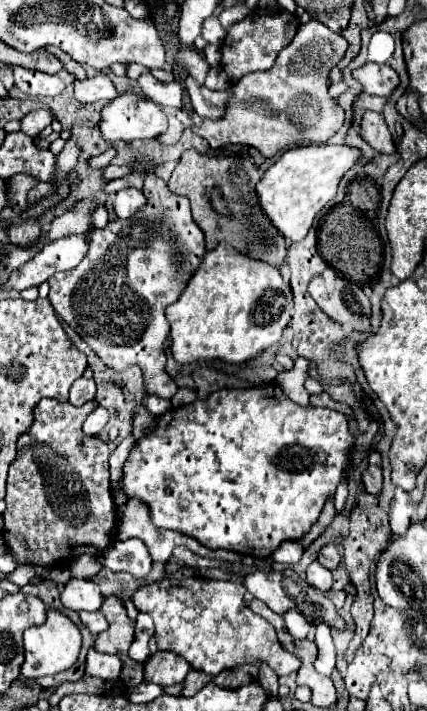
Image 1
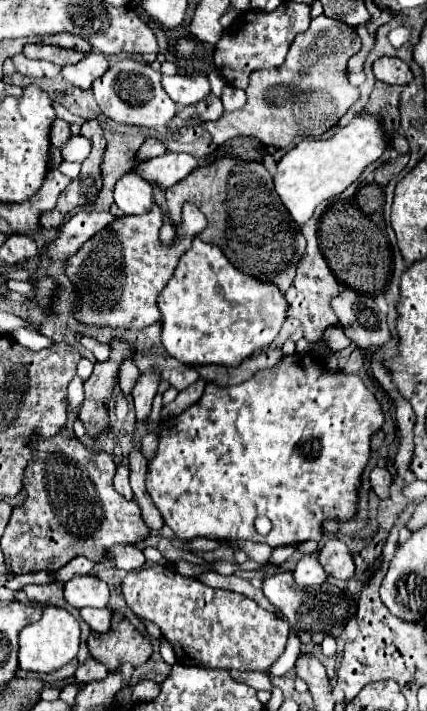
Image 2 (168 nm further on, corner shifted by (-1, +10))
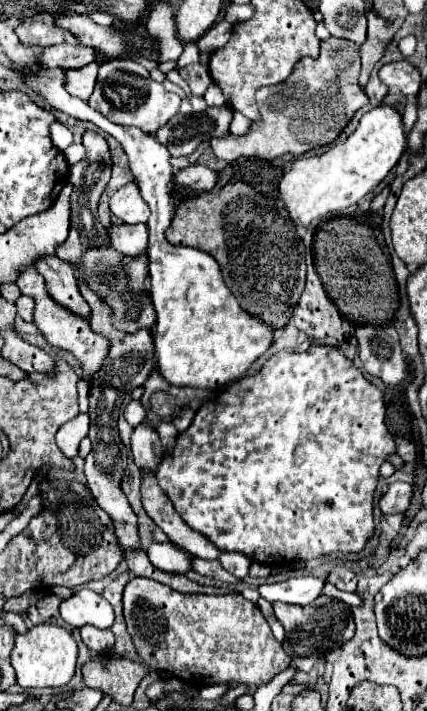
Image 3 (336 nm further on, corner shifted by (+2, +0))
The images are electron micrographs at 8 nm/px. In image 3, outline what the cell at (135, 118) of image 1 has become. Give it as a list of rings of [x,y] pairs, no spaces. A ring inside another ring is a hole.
[[[120,57],[120,59],[108,59],[100,63],[96,87],[88,103],[104,117],[108,117],[112,123],[134,125],[146,133],[156,133],[178,113],[180,97],[176,93],[168,93],[162,83],[156,83],[150,77],[146,67],[142,67],[132,59]]]

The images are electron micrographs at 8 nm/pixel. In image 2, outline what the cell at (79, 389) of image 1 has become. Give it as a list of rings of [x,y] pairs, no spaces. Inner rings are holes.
[[[79,375],[69,383],[69,395],[67,395],[67,399],[69,399],[69,411],[75,409],[85,399],[83,397],[83,385],[85,385],[85,381]]]

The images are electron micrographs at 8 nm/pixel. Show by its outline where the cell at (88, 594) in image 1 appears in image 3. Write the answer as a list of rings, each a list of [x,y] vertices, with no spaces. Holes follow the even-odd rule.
[[[78,589],[72,597],[64,599],[60,605],[60,615],[70,627],[78,629],[84,625],[110,629],[114,623],[112,605],[90,589]]]

